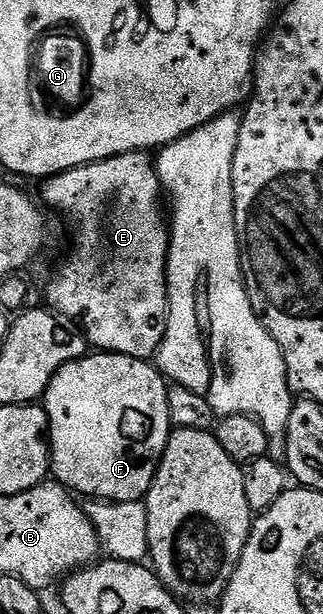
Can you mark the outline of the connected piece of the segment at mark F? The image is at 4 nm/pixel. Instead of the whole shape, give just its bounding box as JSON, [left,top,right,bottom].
[44,353,172,502]

